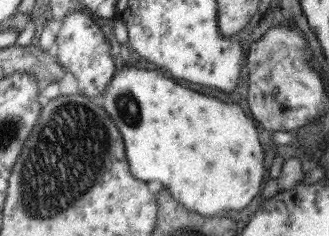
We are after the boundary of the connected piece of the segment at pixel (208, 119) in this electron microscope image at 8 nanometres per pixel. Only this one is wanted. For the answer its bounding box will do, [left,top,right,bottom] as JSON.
[98,64,265,218]

